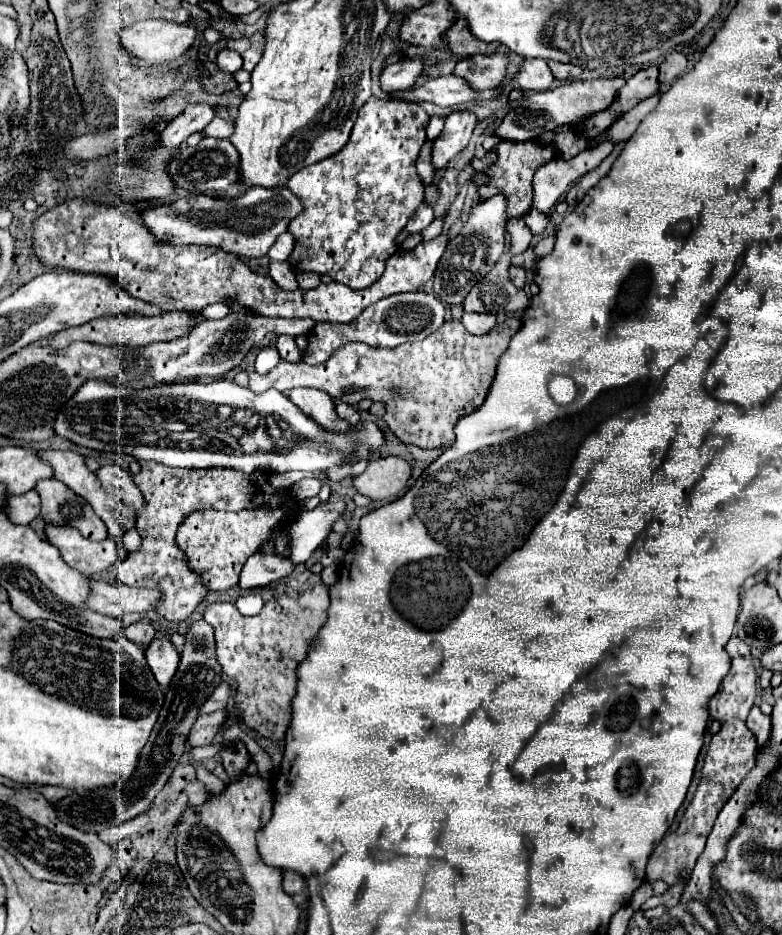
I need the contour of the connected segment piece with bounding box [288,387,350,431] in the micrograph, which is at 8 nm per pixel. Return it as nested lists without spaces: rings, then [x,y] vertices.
[[[298,387],[298,389],[292,389],[288,393],[288,397],[292,403],[296,403],[300,407],[300,411],[304,411],[308,417],[312,417],[318,425],[324,425],[324,427],[336,429],[336,431],[350,429],[350,425],[334,413],[334,405],[332,405],[332,399],[328,397],[328,393],[324,393],[320,389]]]

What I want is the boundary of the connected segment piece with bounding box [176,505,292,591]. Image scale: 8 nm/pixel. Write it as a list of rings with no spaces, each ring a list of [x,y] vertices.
[[[260,505],[254,509],[224,513],[224,511],[196,511],[178,527],[176,543],[184,551],[188,567],[202,579],[208,591],[228,591],[238,585],[238,575],[246,559],[272,539],[272,533],[292,517],[292,509],[278,505]]]

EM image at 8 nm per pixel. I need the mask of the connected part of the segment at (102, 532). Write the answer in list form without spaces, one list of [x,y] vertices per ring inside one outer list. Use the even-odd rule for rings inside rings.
[[[42,479],[36,483],[34,489],[42,499],[40,517],[46,523],[58,527],[76,527],[84,537],[94,541],[102,541],[108,537],[106,525],[94,513],[92,505],[66,489],[64,483],[56,479]]]

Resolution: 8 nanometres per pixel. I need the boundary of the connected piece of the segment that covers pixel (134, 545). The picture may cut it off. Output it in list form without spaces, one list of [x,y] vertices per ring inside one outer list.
[[[128,529],[128,533],[124,533],[122,547],[124,547],[126,551],[134,551],[134,549],[138,549],[138,547],[140,547],[140,535],[138,535],[136,531]]]

